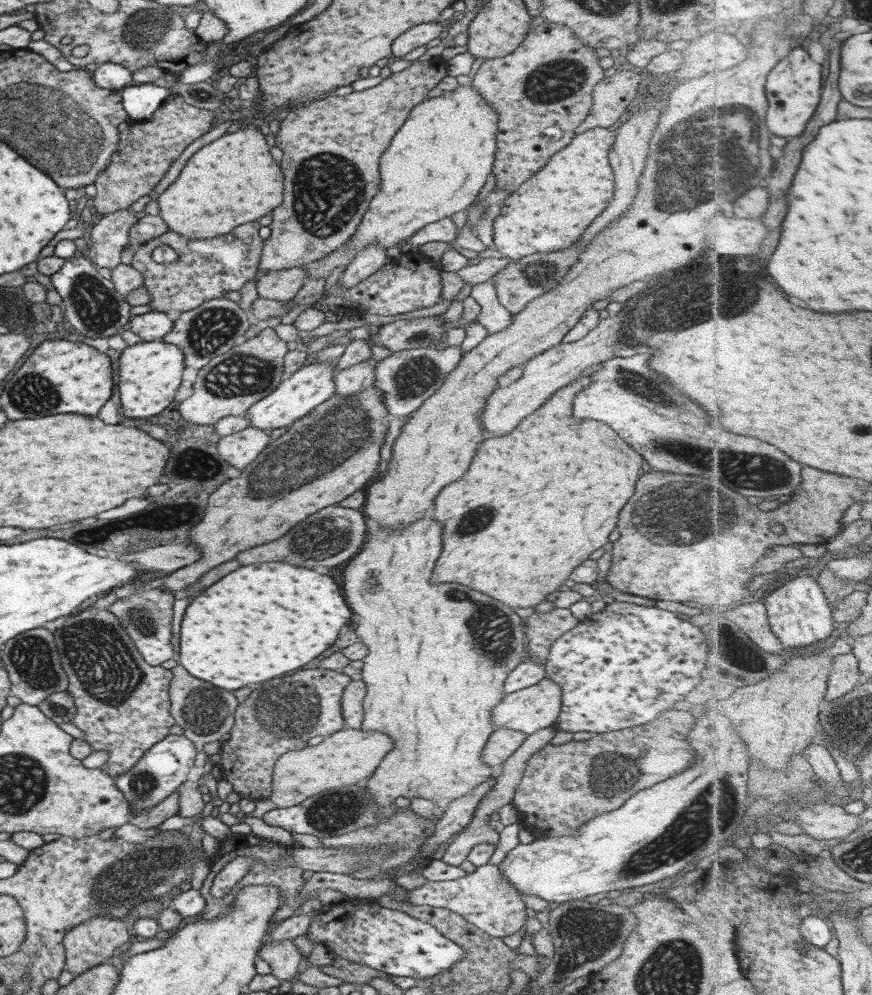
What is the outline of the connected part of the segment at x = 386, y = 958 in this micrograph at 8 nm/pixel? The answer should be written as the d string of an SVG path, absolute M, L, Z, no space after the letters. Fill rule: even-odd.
M350 897L308 915L306 936L312 944L323 944L339 959L364 965L391 976L428 979L447 971L466 958L466 949L449 940L433 926L398 909L382 907L372 899Z

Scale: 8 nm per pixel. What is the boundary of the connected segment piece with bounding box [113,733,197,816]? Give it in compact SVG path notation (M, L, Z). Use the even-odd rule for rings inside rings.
M168 734L153 744L129 771L113 777L115 786L123 793L133 816L141 815L148 808L165 800L185 781L189 769L194 766L197 750L183 735Z

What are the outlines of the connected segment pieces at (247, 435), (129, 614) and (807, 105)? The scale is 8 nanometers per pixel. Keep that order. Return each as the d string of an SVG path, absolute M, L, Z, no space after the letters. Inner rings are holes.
M245 427L219 438L216 449L225 462L241 471L267 446L269 440L267 432Z
M140 571L134 578L135 591L129 596L118 598L110 604L108 611L117 619L123 630L130 636L134 647L141 655L141 658L151 666L157 666L165 660L173 658L171 647L171 604L173 596L167 594L161 587L149 587L147 584L155 578L153 572ZM143 586L146 586L145 589Z
M805 48L793 50L787 58L779 62L779 66L769 74L767 82L767 98L769 98L769 114L766 126L771 135L787 138L801 136L814 118L821 103L821 88L823 88L823 68L815 62Z

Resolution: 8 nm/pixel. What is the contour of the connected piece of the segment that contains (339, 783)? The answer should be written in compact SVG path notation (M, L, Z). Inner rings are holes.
M343 727L324 737L317 746L305 746L279 756L272 767L272 789L267 798L277 808L287 808L317 795L318 792L355 784L371 776L391 748L390 738L382 732Z

